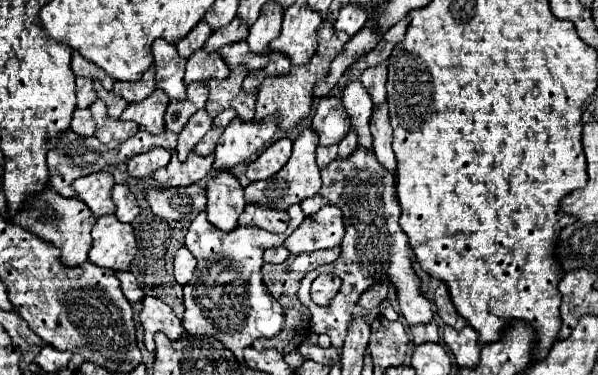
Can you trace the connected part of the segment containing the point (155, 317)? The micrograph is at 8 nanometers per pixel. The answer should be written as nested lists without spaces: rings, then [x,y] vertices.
[[[146,297],[142,301],[142,311],[140,311],[140,321],[144,327],[144,347],[154,353],[156,345],[154,345],[154,333],[162,331],[170,337],[170,341],[178,341],[178,337],[182,337],[184,329],[180,319],[174,315],[174,311],[158,301],[156,297]]]

